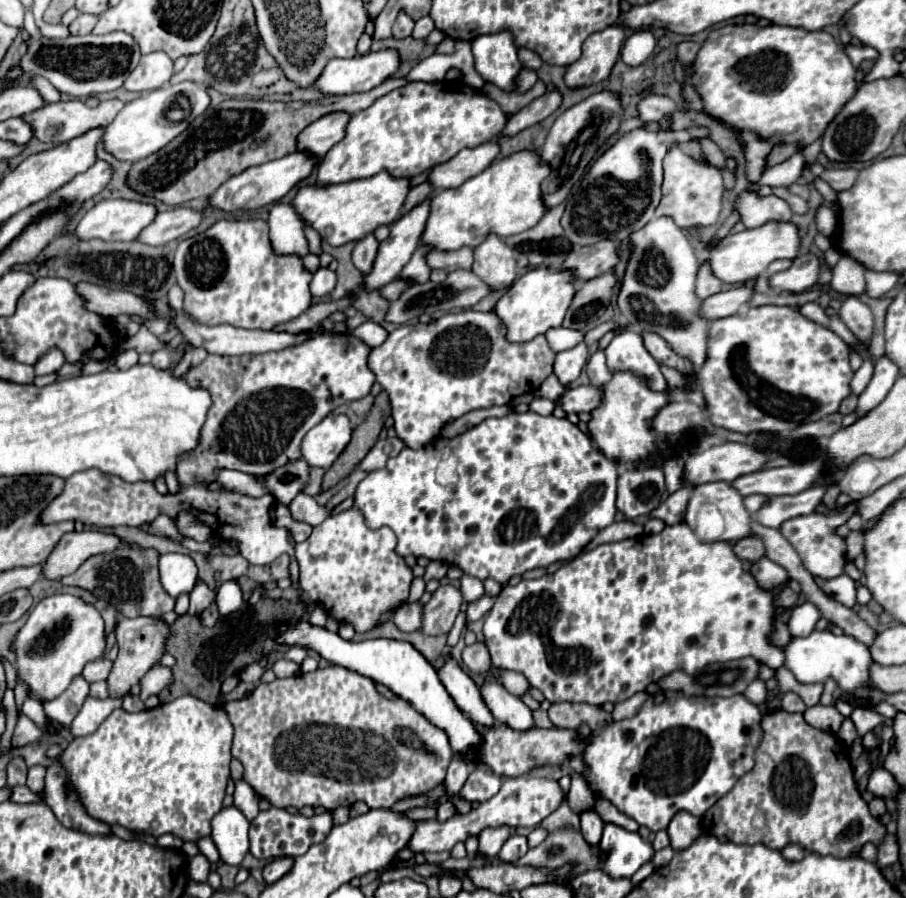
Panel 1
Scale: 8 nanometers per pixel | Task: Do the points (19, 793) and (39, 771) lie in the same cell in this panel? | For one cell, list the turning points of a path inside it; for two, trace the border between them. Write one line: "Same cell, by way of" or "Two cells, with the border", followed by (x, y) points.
Two cells, with the border (26, 785), (34, 794), (40, 796), (40, 798), (44, 801)

